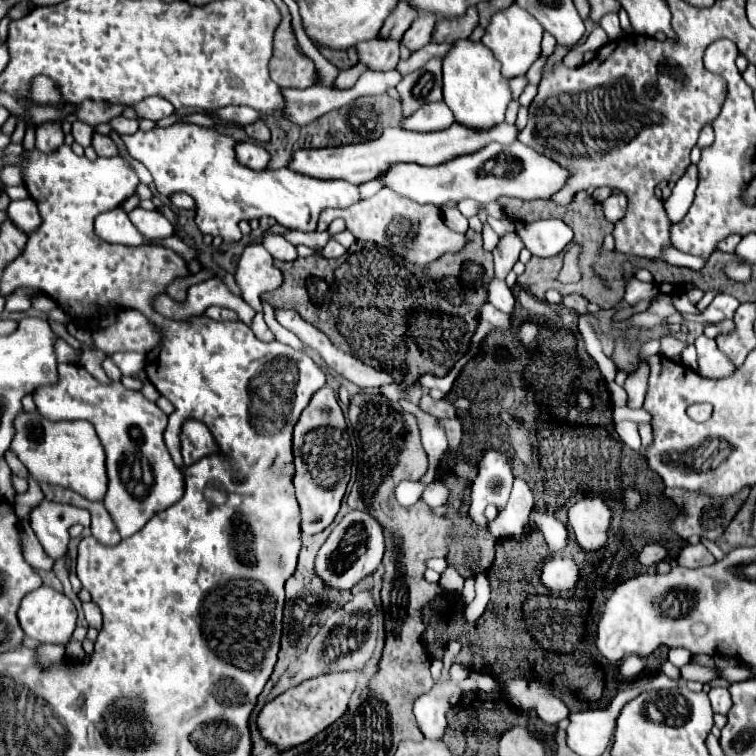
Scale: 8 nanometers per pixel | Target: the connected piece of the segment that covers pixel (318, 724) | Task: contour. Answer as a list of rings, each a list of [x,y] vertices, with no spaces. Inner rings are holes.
[[[353,672],[311,678],[295,688],[289,688],[289,692],[283,692],[275,700],[267,702],[257,716],[257,730],[277,752],[295,748],[297,744],[303,744],[317,736],[321,730],[333,724],[337,716],[341,716],[347,710],[347,702],[353,688],[355,688]]]

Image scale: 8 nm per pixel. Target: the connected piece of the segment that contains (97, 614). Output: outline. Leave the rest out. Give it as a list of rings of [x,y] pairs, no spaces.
[[[85,602],[83,604],[83,612],[85,612],[85,620],[89,622],[89,626],[93,626],[95,630],[101,630],[102,613],[97,604],[93,602]]]

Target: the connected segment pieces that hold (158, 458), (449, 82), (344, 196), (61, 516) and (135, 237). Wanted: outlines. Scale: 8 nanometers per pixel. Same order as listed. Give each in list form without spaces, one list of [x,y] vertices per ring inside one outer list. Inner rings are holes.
[[[59,364],[57,372],[57,384],[33,392],[35,406],[47,420],[87,420],[95,426],[107,456],[109,484],[103,504],[121,538],[129,538],[151,516],[179,502],[183,496],[185,468],[179,468],[171,460],[163,444],[167,416],[153,402],[145,400],[141,392],[127,390],[121,382],[103,386],[79,364]]]
[[[459,40],[443,58],[443,98],[455,114],[455,122],[477,132],[495,128],[505,120],[505,108],[511,100],[507,80],[499,72],[499,62],[481,42]]]
[[[173,124],[149,132],[137,130],[125,136],[125,146],[151,172],[159,194],[169,198],[175,192],[187,192],[193,196],[197,202],[195,222],[199,230],[209,236],[221,236],[225,244],[231,244],[231,224],[235,226],[233,242],[241,240],[237,226],[241,220],[271,216],[289,230],[315,232],[323,210],[349,208],[359,202],[359,188],[345,180],[313,180],[289,168],[253,172],[235,160],[235,140],[231,136],[197,124]]]
[[[41,500],[35,508],[31,508],[31,528],[37,534],[45,552],[57,560],[65,554],[69,542],[69,526],[83,524],[87,526],[91,520],[89,510],[77,508],[71,504],[57,504],[49,500]]]
[[[115,208],[105,214],[99,214],[95,218],[95,232],[105,242],[113,242],[113,244],[123,244],[123,246],[153,244],[149,238],[141,236],[141,232],[137,232],[137,228],[133,228],[133,222],[129,220],[129,216],[123,208]]]

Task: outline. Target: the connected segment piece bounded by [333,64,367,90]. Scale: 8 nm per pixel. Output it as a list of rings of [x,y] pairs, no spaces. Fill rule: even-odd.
[[[357,64],[355,68],[351,68],[351,70],[341,70],[339,72],[339,76],[337,76],[337,80],[333,82],[333,88],[339,88],[339,90],[345,90],[345,88],[351,88],[351,86],[355,86],[355,82],[357,82],[357,78],[361,76],[361,72],[365,72],[367,68],[363,66],[363,64]]]

